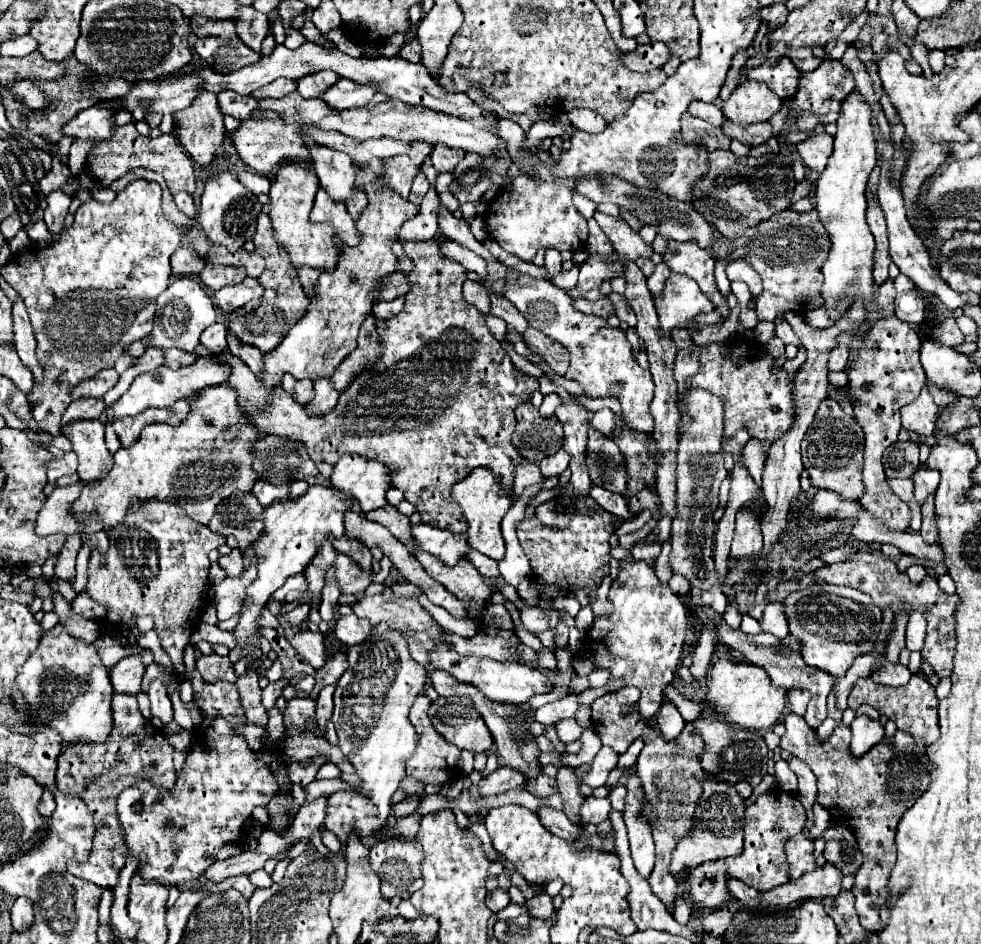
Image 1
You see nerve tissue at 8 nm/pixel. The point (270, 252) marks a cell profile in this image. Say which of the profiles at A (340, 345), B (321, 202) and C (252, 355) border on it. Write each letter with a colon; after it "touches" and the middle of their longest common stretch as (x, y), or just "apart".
A: touches (289, 330)
B: apart
C: touches (245, 342)

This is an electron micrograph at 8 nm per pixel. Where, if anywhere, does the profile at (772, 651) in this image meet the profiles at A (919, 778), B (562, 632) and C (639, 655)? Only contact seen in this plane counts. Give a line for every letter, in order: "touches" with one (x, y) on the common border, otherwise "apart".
A: touches (807, 723)
B: apart
C: apart

